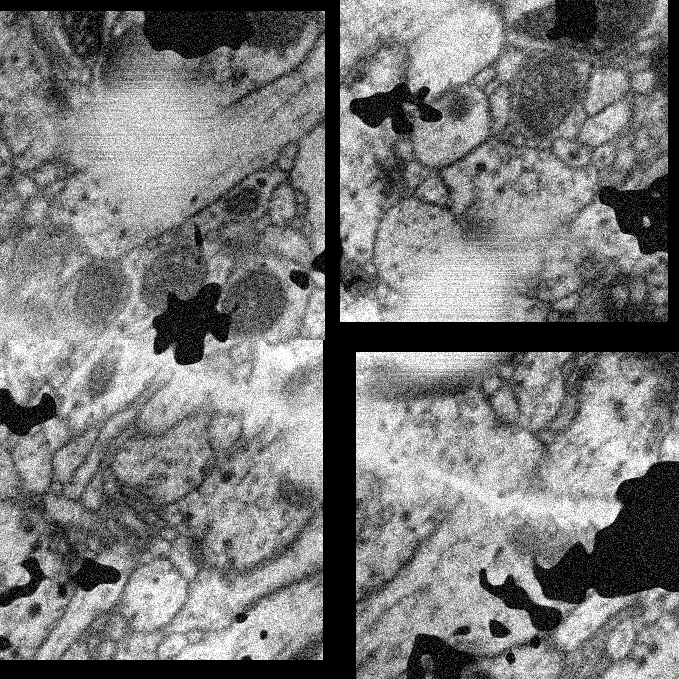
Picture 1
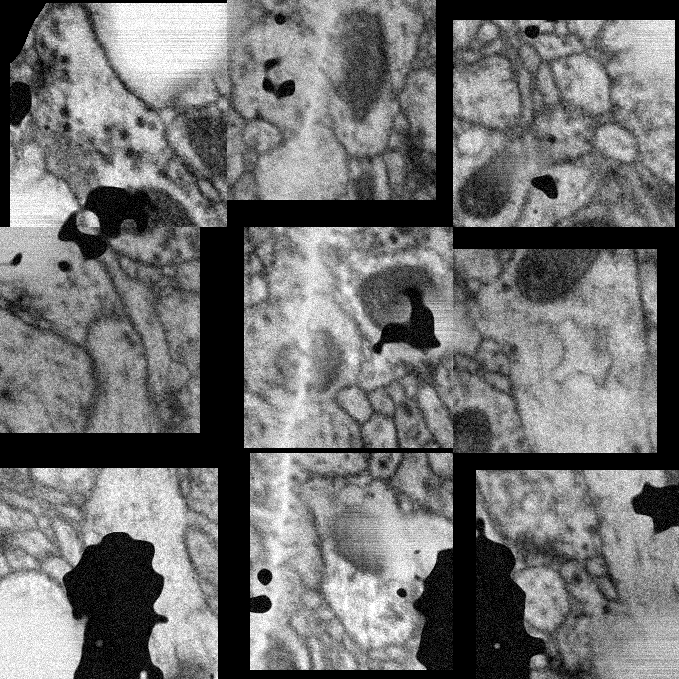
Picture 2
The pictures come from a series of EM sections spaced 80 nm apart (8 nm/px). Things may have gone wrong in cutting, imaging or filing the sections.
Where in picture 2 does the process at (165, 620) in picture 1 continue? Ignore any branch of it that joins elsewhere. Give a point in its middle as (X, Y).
(539, 596)

